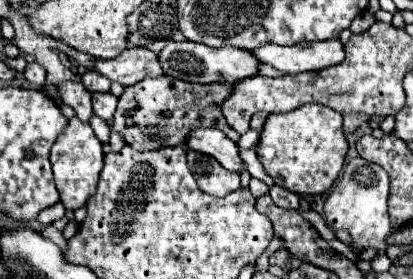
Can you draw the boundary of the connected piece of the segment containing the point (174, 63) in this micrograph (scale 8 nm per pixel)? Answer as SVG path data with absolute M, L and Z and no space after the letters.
M171 41L167 43L161 51L159 51L159 63L163 67L163 71L171 77L183 79L183 81L191 81L191 83L213 83L213 81L241 81L245 77L253 77L257 75L257 65L259 61L255 59L255 55L251 55L245 49L237 49L237 47L207 47L201 43L193 43L193 41Z

